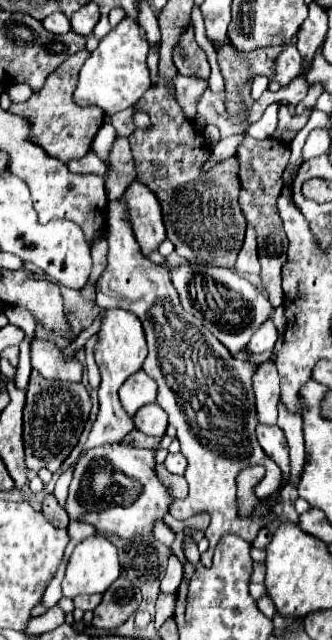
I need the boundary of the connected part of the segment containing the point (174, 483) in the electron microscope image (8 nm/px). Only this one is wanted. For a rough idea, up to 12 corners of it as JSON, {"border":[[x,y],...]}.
{"border":[[163,463],[156,465],[162,484],[173,499],[185,499],[188,483],[183,475],[169,473]]}

